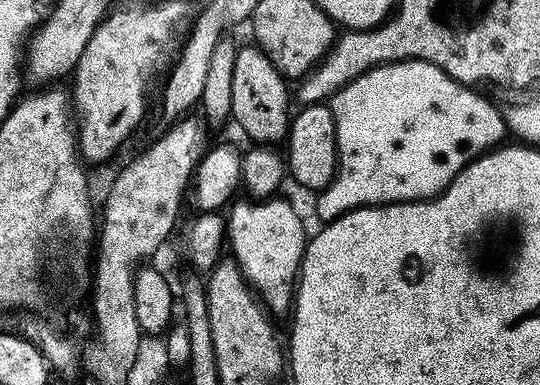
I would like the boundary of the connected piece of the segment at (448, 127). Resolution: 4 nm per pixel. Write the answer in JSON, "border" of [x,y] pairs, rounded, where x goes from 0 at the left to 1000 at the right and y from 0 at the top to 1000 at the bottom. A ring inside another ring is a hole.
{"border":[[[752,153],[731,164],[707,164],[702,174],[685,174],[657,210],[650,210],[641,226],[633,226],[613,257],[613,286],[619,314],[619,351],[624,369],[624,444],[617,452],[602,486],[596,486],[587,517],[587,558],[594,574],[626,569],[643,548],[654,548],[661,538],[696,538],[709,527],[763,527],[769,517],[794,517],[830,486],[839,462],[861,434],[870,410],[900,387],[911,384],[928,364],[928,348],[937,348],[935,301],[906,257],[889,247],[889,234],[874,223],[843,210],[820,179],[807,174],[804,164],[793,164],[789,153]]]}

